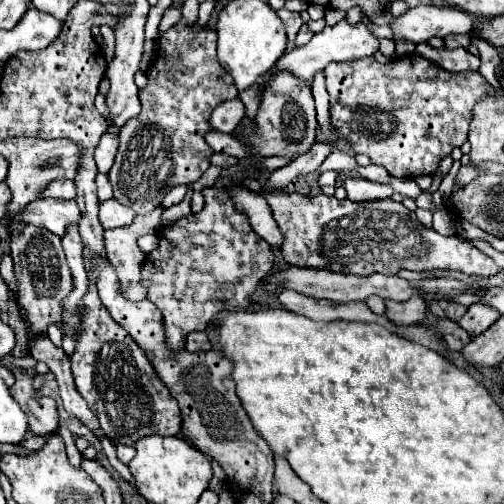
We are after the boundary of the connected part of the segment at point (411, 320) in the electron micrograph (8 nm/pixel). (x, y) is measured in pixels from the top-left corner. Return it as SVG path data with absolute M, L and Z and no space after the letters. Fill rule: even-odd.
M411 297L405 303L397 303L397 301L385 301L387 307L387 317L391 323L395 325L417 325L425 319L427 315L427 305L423 297Z

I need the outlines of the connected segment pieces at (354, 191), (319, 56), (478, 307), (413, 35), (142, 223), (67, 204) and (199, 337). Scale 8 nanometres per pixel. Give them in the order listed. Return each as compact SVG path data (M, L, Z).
M345 177L343 187L347 189L347 197L351 201L369 201L369 199L383 199L391 197L395 191L391 185L373 183L363 177Z
M345 19L341 23L337 23L335 27L325 27L321 33L315 33L313 39L305 45L305 47L299 47L299 49L291 49L287 51L271 71L267 71L263 77L261 77L261 83L259 83L259 93L267 87L269 79L275 77L277 73L281 71L289 71L291 75L295 75L297 79L305 81L305 83L313 83L313 77L317 71L323 71L329 63L339 63L339 61L353 61L353 59L361 59L361 57L369 57L377 51L377 37L373 33L369 33L369 29L361 23L357 27L349 25Z
M473 303L469 311L461 317L459 325L469 335L481 335L485 329L489 329L499 319L499 311L493 307L487 307L483 303Z
M413 7L409 13L395 17L391 23L395 41L421 43L429 37L445 37L449 33L469 33L473 29L473 17L453 7Z
M157 207L157 211L145 217L135 217L135 223L127 227L105 231L105 251L109 261L119 273L121 289L127 299L133 299L133 301L145 299L145 289L139 285L141 263L145 259L145 253L139 249L137 239L143 233L159 233L161 213L163 213L163 207Z
M37 199L29 203L29 207L17 217L21 225L39 225L49 229L51 233L63 237L69 225L77 225L81 217L81 209L77 201L63 201L63 199Z
M199 331L199 333L189 333L187 335L187 341L185 341L185 349L195 353L195 351L205 351L205 349L211 349L209 341L207 341L207 333Z

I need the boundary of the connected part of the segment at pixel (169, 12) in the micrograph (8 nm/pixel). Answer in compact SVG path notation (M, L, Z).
M171 5L171 7L167 7L165 9L165 13L163 13L163 19L161 19L161 25L159 25L159 33L163 35L167 29L171 29L177 21L181 19L181 5Z

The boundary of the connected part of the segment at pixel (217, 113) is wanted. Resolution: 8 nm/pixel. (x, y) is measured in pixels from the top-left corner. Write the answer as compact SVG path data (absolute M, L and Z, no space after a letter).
M233 99L233 101L225 101L219 103L209 119L209 125L215 131L223 131L223 133L233 133L235 127L239 125L239 121L245 115L245 105L241 103L241 99Z

